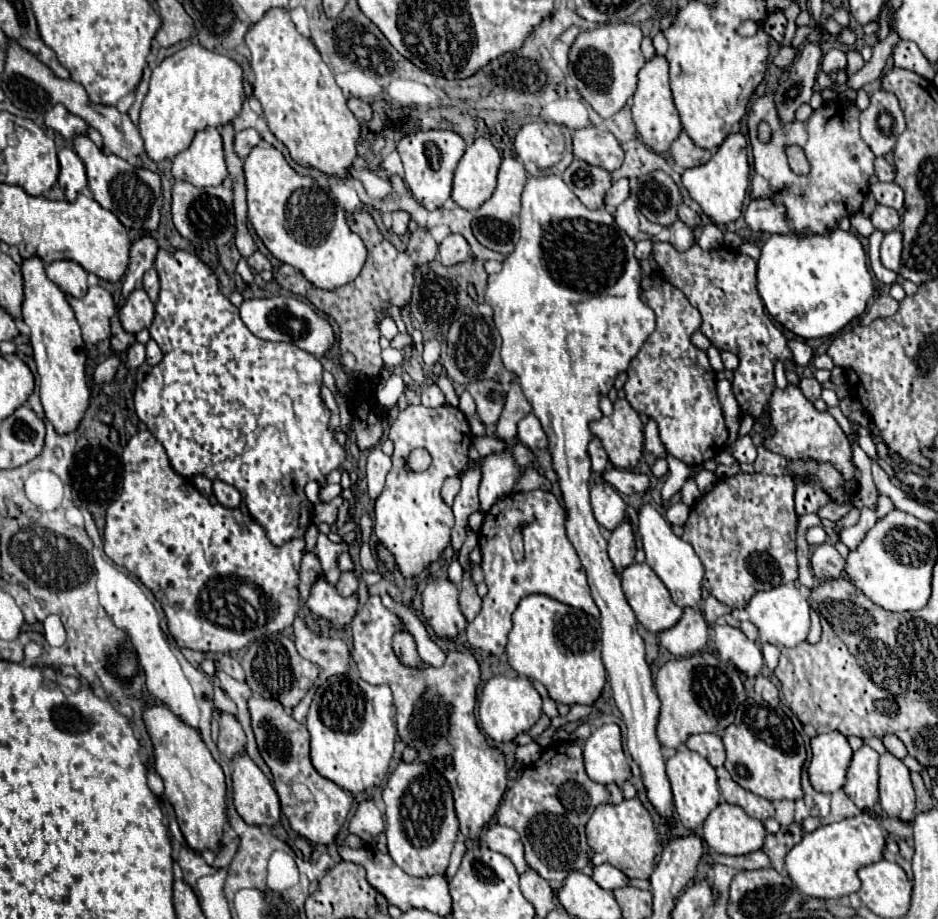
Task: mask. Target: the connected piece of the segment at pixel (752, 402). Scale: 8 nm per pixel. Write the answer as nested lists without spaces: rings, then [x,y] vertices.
[[[655,242],[653,258],[659,270],[665,274],[667,282],[679,288],[687,296],[687,300],[695,308],[699,308],[703,316],[701,332],[711,340],[711,344],[719,350],[729,350],[739,356],[741,362],[735,370],[733,394],[743,414],[759,418],[771,398],[771,392],[775,390],[773,362],[777,358],[791,360],[791,350],[787,348],[785,334],[775,328],[757,294],[755,260],[733,248],[729,250],[727,246],[701,250],[695,244],[687,252],[677,252],[669,242]]]

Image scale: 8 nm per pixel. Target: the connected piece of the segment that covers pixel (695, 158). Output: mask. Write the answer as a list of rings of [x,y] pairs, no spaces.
[[[681,132],[671,146],[671,158],[677,164],[677,168],[685,170],[685,168],[695,168],[705,164],[711,158],[711,150],[695,146],[693,140],[685,132]]]

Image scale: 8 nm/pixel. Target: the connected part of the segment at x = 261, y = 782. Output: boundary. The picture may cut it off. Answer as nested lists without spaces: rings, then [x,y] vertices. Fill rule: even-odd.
[[[247,752],[233,756],[233,802],[235,810],[247,824],[275,826],[279,824],[281,806],[275,788]]]

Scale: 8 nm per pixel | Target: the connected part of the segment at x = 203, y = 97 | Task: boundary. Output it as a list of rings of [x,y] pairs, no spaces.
[[[189,44],[153,68],[149,92],[139,114],[145,154],[155,162],[171,160],[189,148],[197,130],[233,122],[245,100],[241,72],[241,66],[231,58],[197,44]]]

